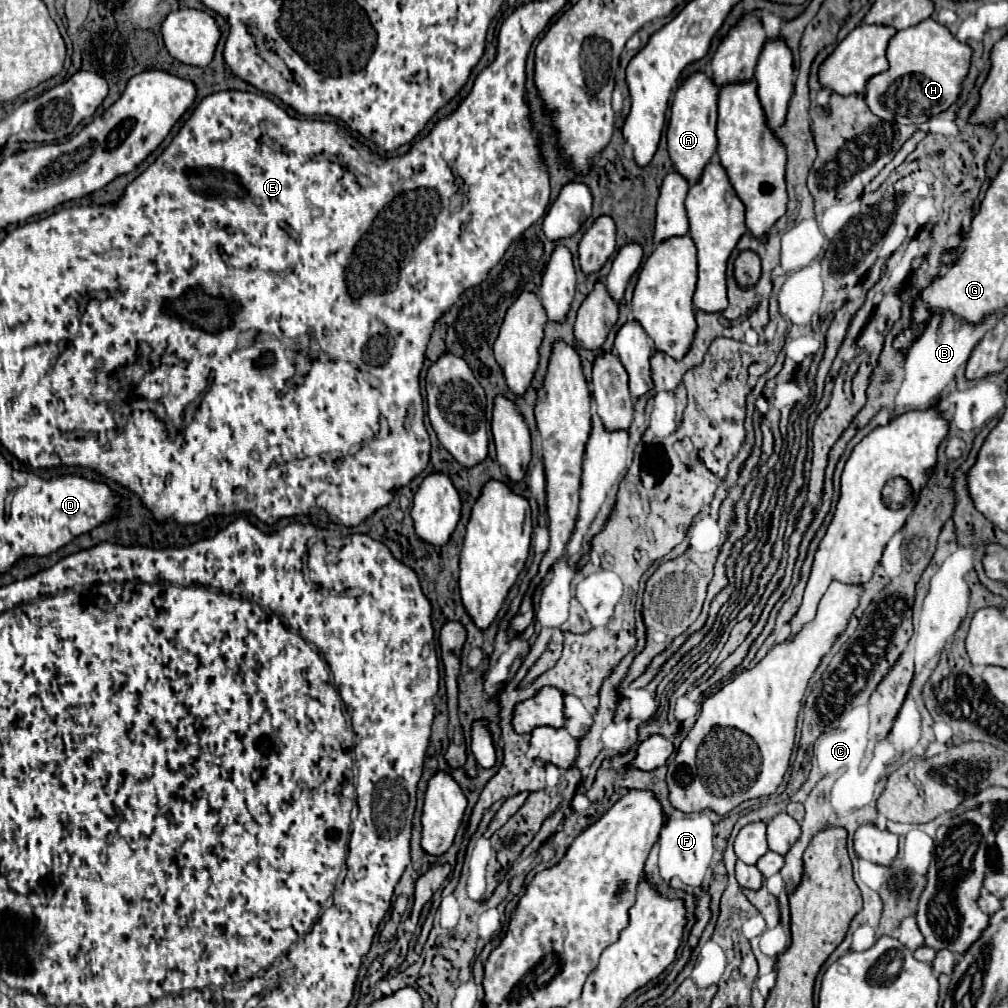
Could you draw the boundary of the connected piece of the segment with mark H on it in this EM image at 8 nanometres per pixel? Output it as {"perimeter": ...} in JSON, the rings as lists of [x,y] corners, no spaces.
{"perimeter":[[[926,18],[916,26],[900,30],[892,38],[886,56],[890,70],[870,78],[866,86],[866,102],[872,114],[898,124],[922,124],[958,100],[970,70],[972,48],[960,42],[946,26]]]}

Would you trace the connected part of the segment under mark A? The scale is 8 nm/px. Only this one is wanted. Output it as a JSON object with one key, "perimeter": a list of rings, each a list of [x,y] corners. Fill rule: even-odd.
{"perimeter":[[[702,72],[692,74],[674,94],[672,116],[668,126],[668,154],[674,170],[682,174],[688,184],[698,184],[704,166],[716,152],[716,102],[720,88]]]}

